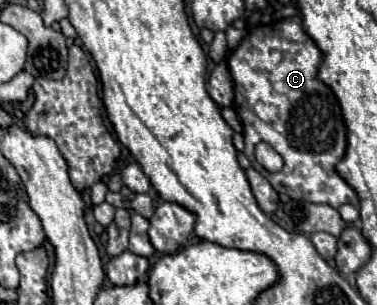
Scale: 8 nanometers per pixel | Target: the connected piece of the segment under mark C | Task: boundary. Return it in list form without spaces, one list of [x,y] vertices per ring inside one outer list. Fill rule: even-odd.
[[[301,17],[259,25],[245,35],[227,59],[227,67],[235,83],[233,109],[243,123],[243,153],[277,193],[287,193],[291,199],[327,203],[331,207],[339,207],[343,203],[357,207],[359,199],[355,189],[339,177],[335,169],[347,151],[347,127],[335,93],[317,77],[321,61],[323,53],[303,31]],[[257,101],[275,105],[279,109],[277,121],[261,121],[253,111]],[[261,141],[269,143],[283,157],[285,165],[279,173],[269,173],[255,161],[253,149]]]

